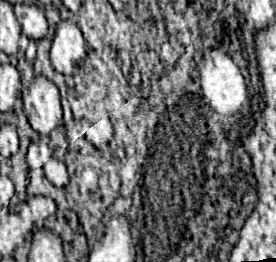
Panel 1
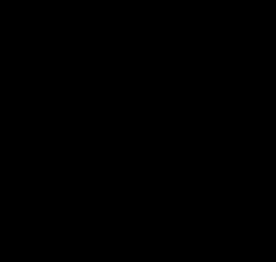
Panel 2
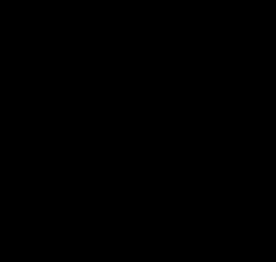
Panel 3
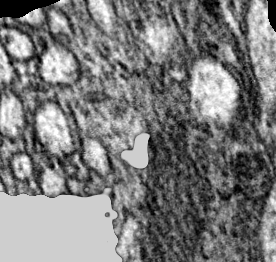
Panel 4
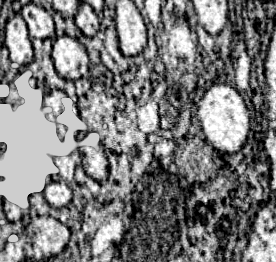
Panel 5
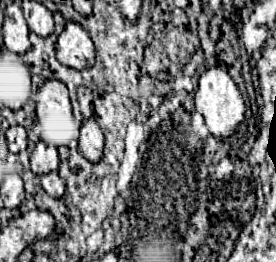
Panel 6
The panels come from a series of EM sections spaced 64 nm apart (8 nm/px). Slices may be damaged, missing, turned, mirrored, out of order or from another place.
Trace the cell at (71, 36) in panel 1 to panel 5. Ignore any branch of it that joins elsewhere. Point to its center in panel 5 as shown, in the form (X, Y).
(71, 60)

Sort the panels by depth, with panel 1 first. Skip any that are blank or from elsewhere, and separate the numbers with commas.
1, 6, 4, 5

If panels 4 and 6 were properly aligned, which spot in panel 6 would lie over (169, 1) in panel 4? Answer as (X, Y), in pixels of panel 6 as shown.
(196, 11)

